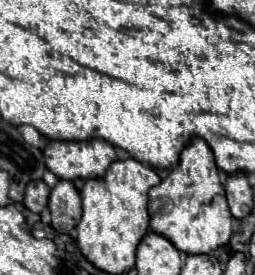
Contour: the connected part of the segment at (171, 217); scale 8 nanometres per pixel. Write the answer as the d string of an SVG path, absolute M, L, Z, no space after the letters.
M193 137L181 151L179 163L171 173L149 191L151 231L165 235L179 251L199 255L211 253L231 237L233 215L225 201L225 189L219 181L219 169L213 151L201 137Z

